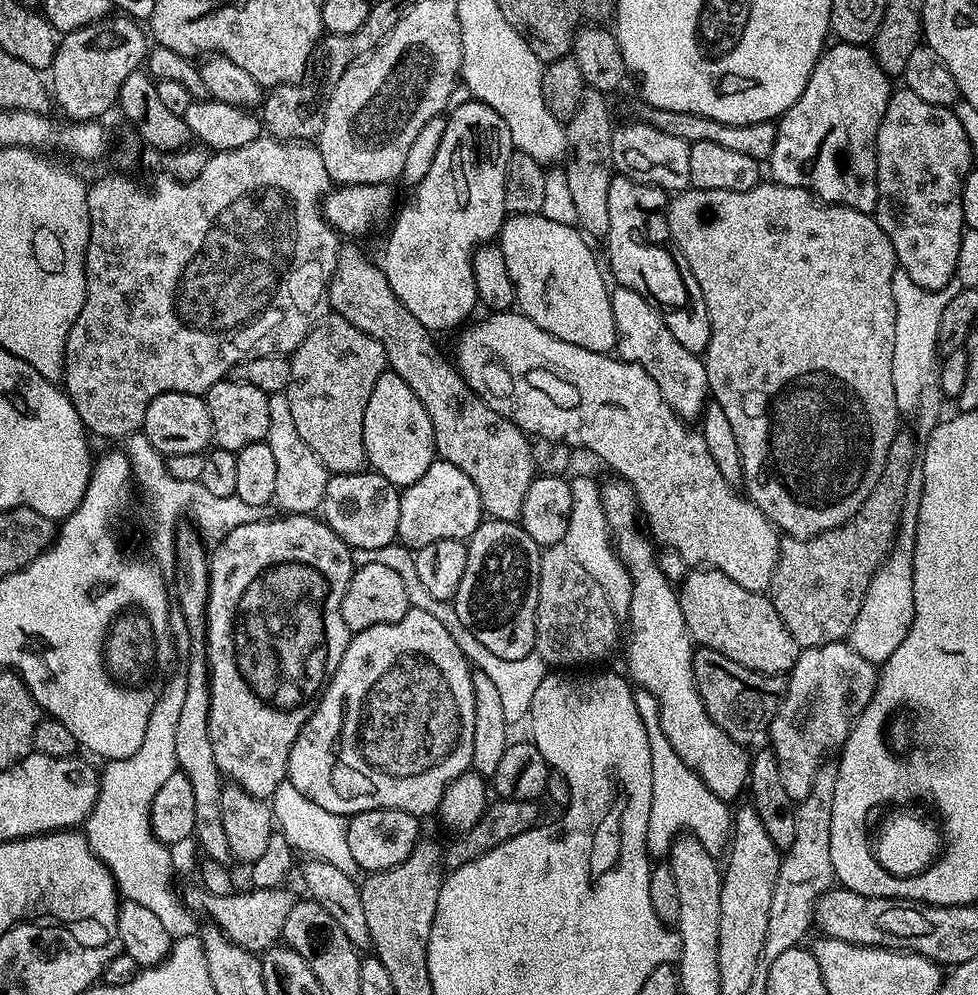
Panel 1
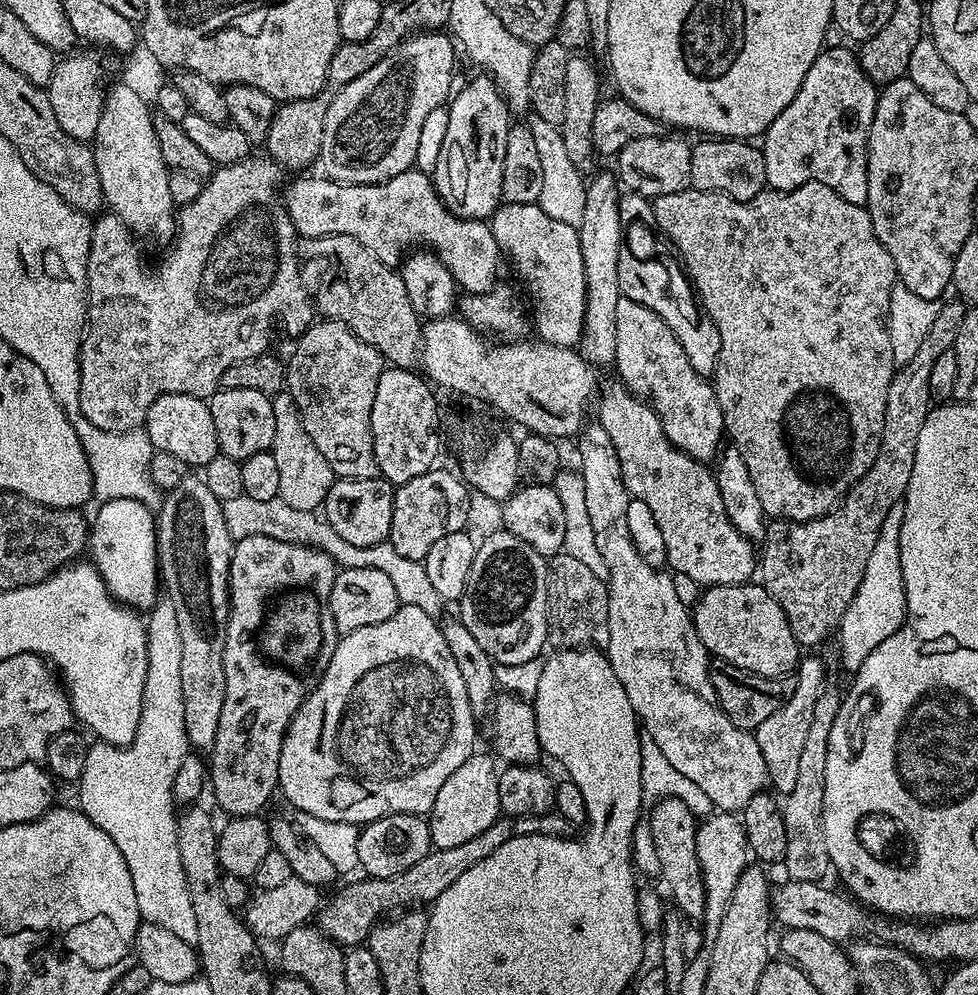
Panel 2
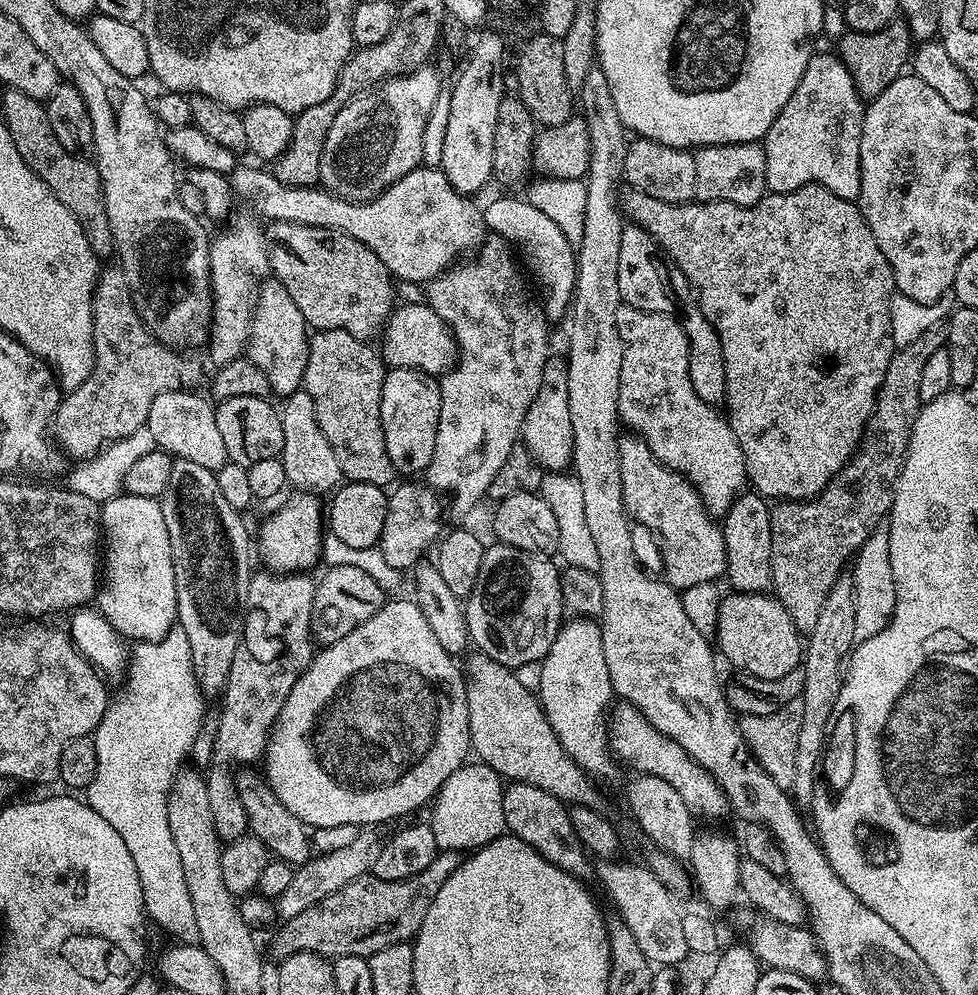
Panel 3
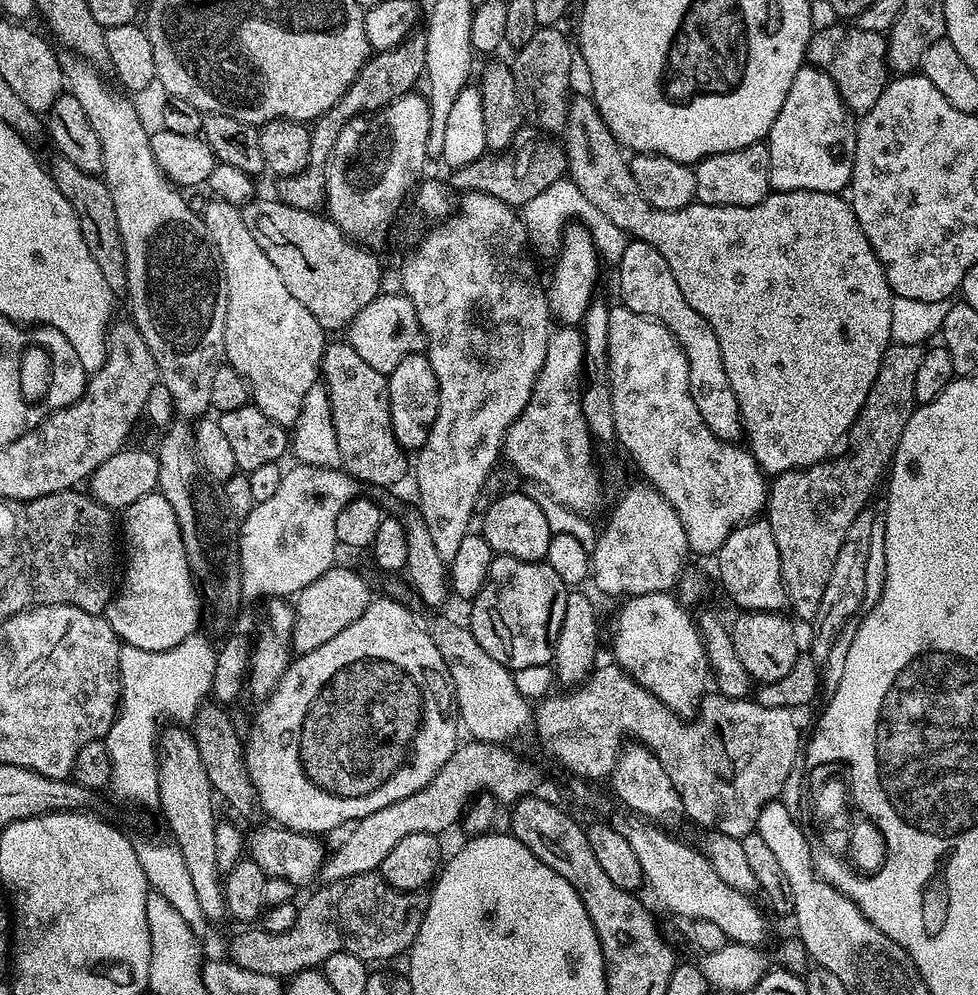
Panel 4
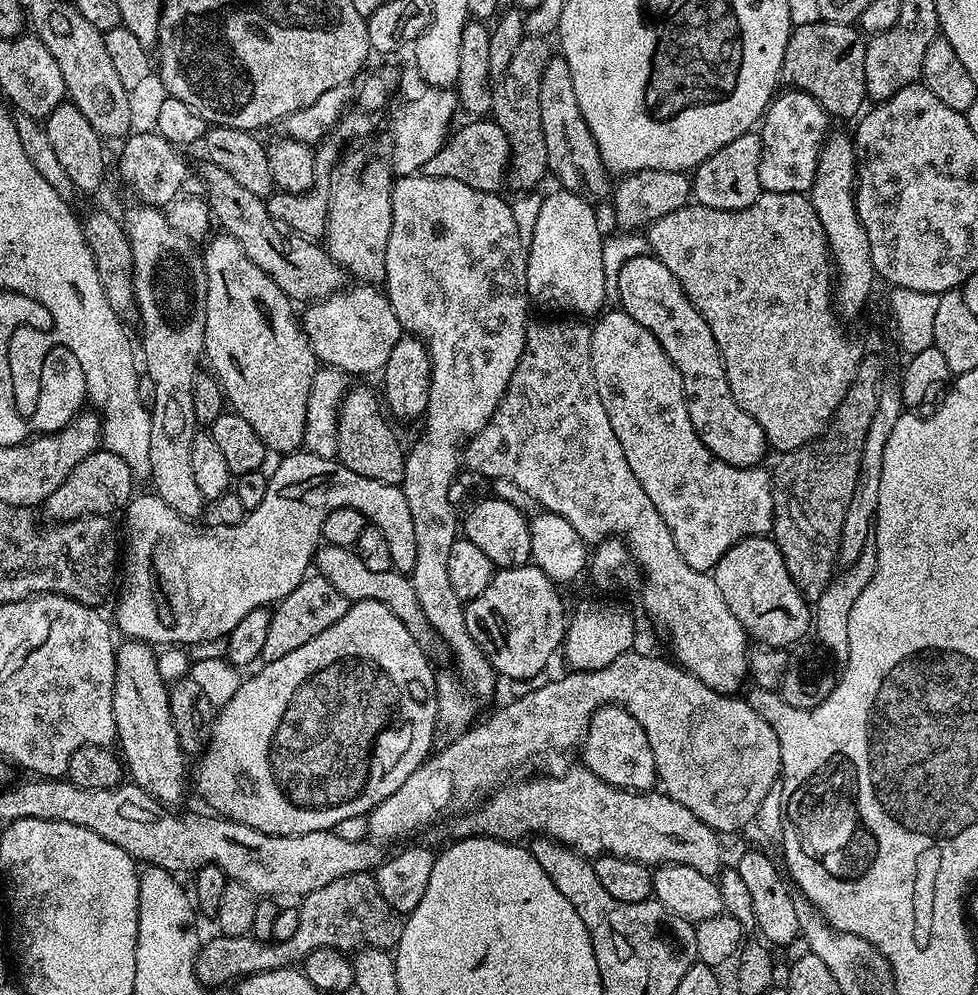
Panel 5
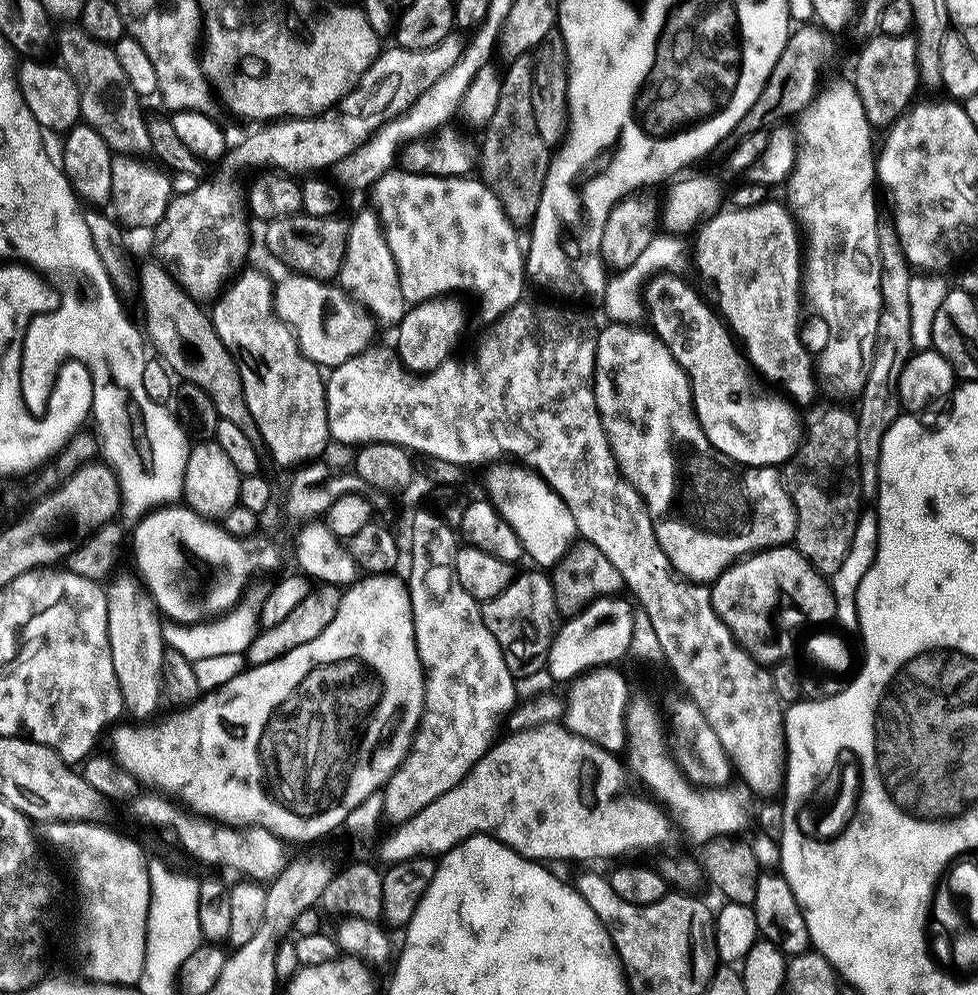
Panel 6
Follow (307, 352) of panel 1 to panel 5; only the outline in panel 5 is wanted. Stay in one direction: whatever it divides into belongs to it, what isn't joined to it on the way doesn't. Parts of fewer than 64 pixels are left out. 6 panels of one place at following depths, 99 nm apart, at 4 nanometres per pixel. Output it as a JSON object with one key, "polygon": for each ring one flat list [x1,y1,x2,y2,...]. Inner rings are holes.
{"polygon":[[351,389,350,395,344,398,338,414,338,460,350,470,354,470,354,474,378,478,378,482,387,484,400,484,406,470,406,448,400,445,395,430,388,425,384,410,386,412,381,397,376,397,370,389]]}

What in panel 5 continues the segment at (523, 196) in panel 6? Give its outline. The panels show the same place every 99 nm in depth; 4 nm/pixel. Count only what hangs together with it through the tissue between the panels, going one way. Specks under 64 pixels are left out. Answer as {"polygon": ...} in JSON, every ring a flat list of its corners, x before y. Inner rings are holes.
{"polygon":[[528,36,514,52,514,58,506,61,508,69,504,81,498,84,494,102,494,121,511,140,510,184,520,190,535,189,536,183,550,172,550,144,545,139,540,109,540,87,553,49,548,49,549,41,542,36]]}

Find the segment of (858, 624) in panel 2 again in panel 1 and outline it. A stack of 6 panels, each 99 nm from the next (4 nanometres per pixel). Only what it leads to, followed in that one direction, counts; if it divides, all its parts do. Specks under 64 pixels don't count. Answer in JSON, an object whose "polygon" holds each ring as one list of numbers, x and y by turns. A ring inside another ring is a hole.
{"polygon":[[913,474,908,483,904,509,900,515,900,526,896,533,896,543,888,556,880,563,880,568,873,574,870,586,866,590,866,598,862,598,862,606,858,610,858,618,854,618,854,626,846,637,866,662,882,665,894,650,906,638,914,618,914,542,916,541,916,523,918,522,918,506,922,478]]}

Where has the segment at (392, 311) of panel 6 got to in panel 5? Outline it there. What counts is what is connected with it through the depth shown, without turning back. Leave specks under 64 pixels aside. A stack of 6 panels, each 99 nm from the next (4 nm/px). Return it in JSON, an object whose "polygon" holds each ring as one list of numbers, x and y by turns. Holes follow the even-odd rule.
{"polygon":[[368,160,348,176,348,181,331,197,326,244,336,263,352,272,360,282,385,279,388,239,392,230,394,172,380,160]]}

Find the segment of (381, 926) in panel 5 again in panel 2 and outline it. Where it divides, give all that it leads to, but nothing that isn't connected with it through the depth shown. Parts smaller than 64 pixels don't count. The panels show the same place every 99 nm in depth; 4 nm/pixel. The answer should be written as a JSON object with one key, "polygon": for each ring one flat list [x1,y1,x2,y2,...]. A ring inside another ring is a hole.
{"polygon":[[499,818,492,826,487,827,477,837,469,838,466,842,459,843,449,849,433,847,432,851,418,862,418,866,410,866,402,874,385,880,359,878,353,884,348,884,332,901,325,903,318,912,318,927,324,935,329,936,335,944,341,946,360,946,367,941,372,929,397,910,407,909,409,906,428,906,436,900,446,886,466,874,470,866,482,862,482,858,490,858,502,842,506,842,514,835,513,821,508,818],[328,904,328,905,327,905],[424,904,424,905,420,905],[396,908,396,909,395,909],[320,920,320,921,319,921]]}

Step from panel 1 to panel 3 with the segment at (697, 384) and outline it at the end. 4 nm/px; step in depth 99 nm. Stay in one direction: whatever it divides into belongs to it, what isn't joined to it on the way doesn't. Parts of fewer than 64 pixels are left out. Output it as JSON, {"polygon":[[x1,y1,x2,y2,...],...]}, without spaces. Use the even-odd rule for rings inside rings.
{"polygon":[[621,303,618,310,618,338,622,338,622,378,618,386,618,410,623,425,640,436,667,468,682,474,698,490,706,510,712,516,723,518,730,506,745,491,748,475,744,465,742,446,734,438,734,430,713,405,702,402,690,386,688,339,679,319,666,312,647,312]]}

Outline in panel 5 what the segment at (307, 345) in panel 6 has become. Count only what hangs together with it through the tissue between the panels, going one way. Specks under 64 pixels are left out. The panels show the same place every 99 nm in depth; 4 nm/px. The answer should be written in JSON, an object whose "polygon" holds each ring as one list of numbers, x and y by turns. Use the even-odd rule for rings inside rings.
{"polygon":[[349,287,343,294,309,303,304,316,302,312,302,327,316,349,317,359,327,367,338,368,345,374,379,373,400,341,402,325,387,295,376,289,379,287,356,287,360,288]]}

